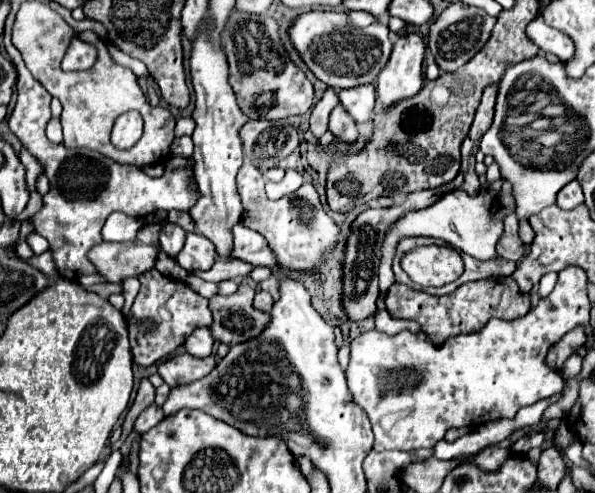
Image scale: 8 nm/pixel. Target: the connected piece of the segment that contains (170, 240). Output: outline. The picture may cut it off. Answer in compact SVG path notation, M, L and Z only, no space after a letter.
M165 222L165 226L163 226L161 232L159 232L159 242L161 242L161 248L163 248L171 258L175 258L175 256L179 254L179 250L183 248L185 230L183 230L179 224Z

